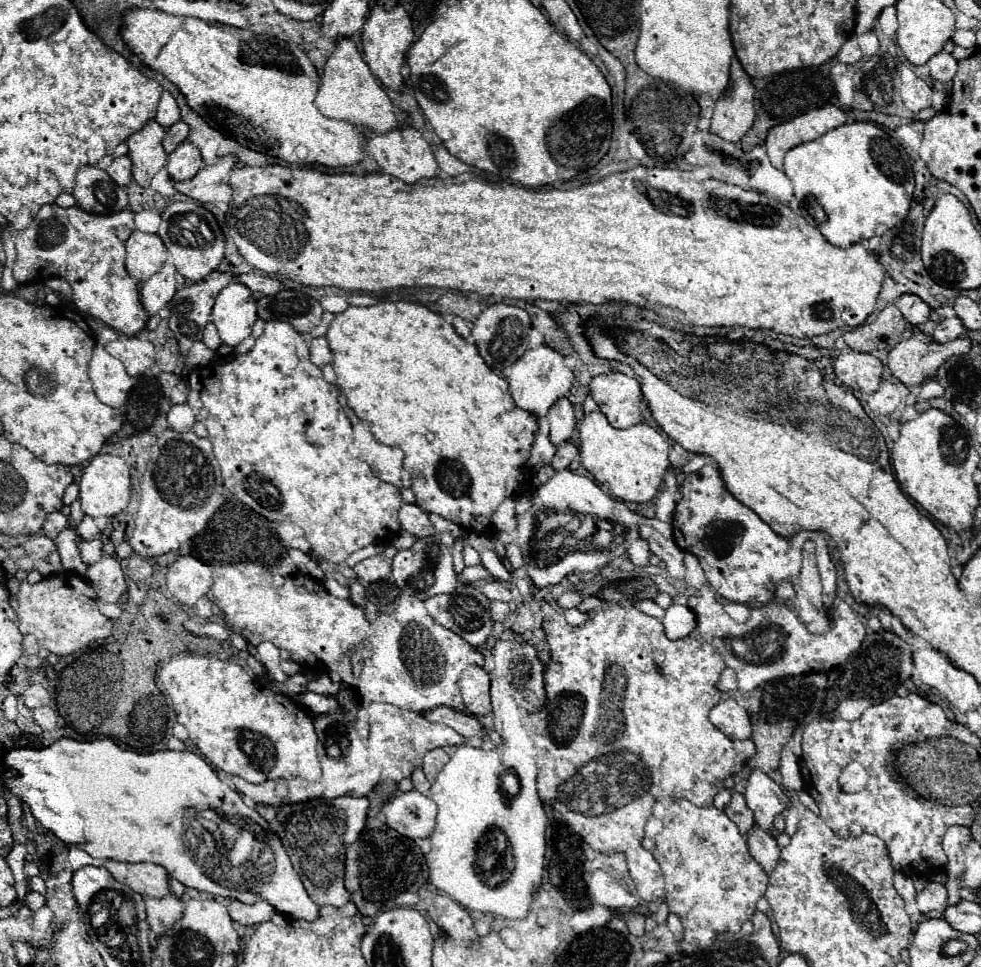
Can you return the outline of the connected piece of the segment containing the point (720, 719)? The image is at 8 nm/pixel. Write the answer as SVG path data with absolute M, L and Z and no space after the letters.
M734 699L720 701L710 711L710 721L716 729L720 729L730 739L750 739L752 737L752 725L748 721L746 709L740 707Z

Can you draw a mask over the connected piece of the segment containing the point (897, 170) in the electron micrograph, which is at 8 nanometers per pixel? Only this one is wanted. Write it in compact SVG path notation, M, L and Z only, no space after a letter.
M868 121L840 125L818 141L790 149L784 173L798 199L798 213L834 247L882 235L906 217L914 195L914 175L904 145Z

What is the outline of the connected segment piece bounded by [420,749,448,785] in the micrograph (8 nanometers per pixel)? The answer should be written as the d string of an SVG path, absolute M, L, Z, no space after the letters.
M432 749L432 751L428 751L426 755L424 755L424 759L422 759L422 771L424 771L424 775L426 775L426 781L432 785L434 781L436 781L436 775L438 775L438 771L446 765L446 761L448 761L448 755L442 751L442 749Z

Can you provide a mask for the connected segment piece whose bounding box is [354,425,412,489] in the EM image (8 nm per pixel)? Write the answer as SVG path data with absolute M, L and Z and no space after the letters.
M364 425L354 427L354 431L356 431L356 443L360 447L360 459L364 459L370 465L372 473L380 481L390 483L396 489L410 489L412 477L402 465L404 453L400 449L376 443Z

